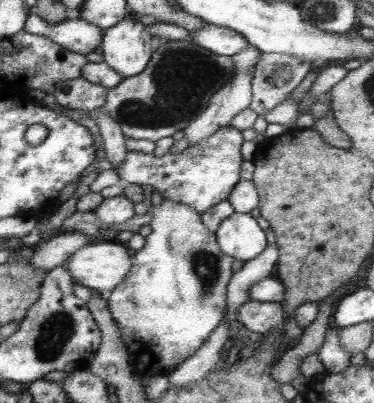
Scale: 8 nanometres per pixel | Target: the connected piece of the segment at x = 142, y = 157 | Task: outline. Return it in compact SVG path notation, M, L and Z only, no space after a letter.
M227 126L218 129L197 145L169 155L156 158L153 153L131 151L125 154L123 162L117 164L117 177L120 184L149 185L160 194L161 199L170 199L177 203L187 204L195 213L203 213L219 201L227 200L231 189L240 181L241 171L241 132Z

